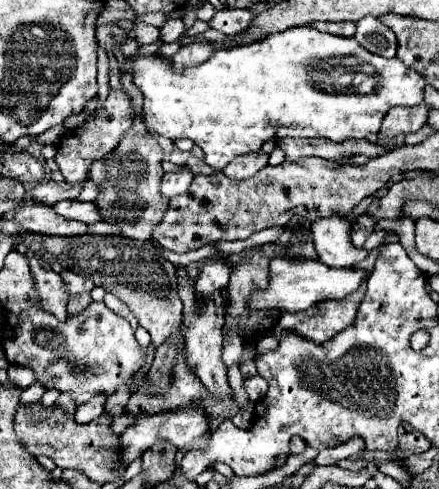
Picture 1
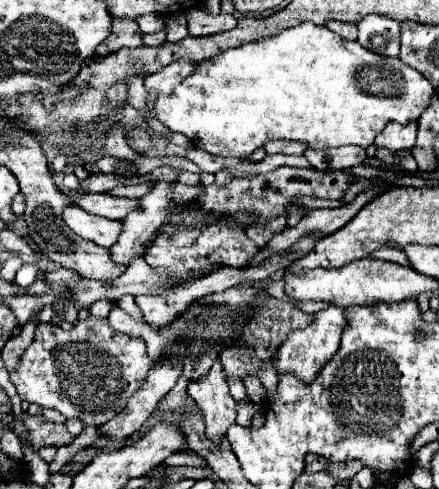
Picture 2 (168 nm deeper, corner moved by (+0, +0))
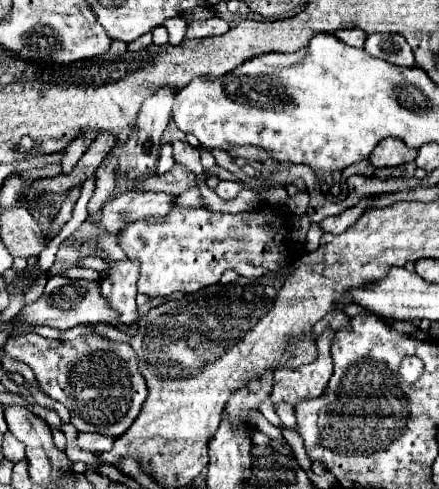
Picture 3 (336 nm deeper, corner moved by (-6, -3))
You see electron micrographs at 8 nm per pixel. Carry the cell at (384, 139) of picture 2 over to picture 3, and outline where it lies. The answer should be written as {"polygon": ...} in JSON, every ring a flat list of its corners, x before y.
{"polygon":[[383,139,383,143,377,143,373,153,369,155,369,163,379,169,399,167,415,161,415,155,417,151,407,151,407,147,399,143,399,139]]}

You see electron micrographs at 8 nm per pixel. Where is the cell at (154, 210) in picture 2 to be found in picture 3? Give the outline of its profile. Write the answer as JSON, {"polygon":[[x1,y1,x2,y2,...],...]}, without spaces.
{"polygon":[[125,259,109,269,101,285,101,295,121,315,123,325,131,325,137,319,137,305,135,305,137,279,139,279,139,265]]}

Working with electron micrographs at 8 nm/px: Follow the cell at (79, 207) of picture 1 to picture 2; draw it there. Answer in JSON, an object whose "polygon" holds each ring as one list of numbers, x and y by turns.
{"polygon":[[83,194,75,200,75,206,95,216,103,216,109,220,123,220,123,216,129,214,137,206,137,200,135,198,115,198,109,194]]}

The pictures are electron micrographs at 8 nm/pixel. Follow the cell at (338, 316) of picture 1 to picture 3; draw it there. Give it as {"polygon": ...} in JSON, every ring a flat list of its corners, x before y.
{"polygon":[[331,329,321,333,321,337,317,339,317,359,313,363,273,373,273,391,271,391,273,405,289,403,295,407,303,399,323,395,333,373,333,359,329,353,333,337,335,331]]}

